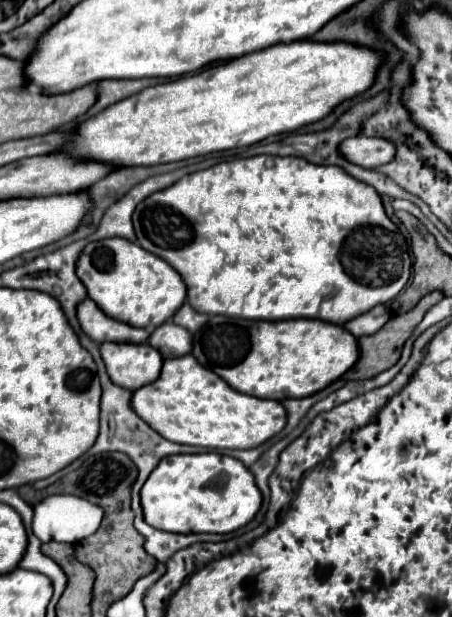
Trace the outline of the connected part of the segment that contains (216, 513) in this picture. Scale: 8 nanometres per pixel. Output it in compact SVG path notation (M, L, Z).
M219 453L169 455L151 471L141 489L141 507L151 527L171 533L231 533L247 525L261 507L261 491L251 471Z

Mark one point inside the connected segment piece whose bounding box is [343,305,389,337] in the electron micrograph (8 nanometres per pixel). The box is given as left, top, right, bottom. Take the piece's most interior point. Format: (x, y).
(372, 321)

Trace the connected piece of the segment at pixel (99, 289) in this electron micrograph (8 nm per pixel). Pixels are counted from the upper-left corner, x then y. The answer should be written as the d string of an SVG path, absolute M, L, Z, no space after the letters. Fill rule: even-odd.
M123 237L87 243L77 259L77 277L87 287L87 295L109 317L133 327L157 327L165 323L187 297L181 275L169 263Z

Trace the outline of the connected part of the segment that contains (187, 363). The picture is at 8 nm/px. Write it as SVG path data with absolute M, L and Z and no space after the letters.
M191 355L165 359L157 381L133 391L131 409L161 437L207 449L253 449L285 427L287 413L279 401L259 399L231 389L219 375L201 367Z

